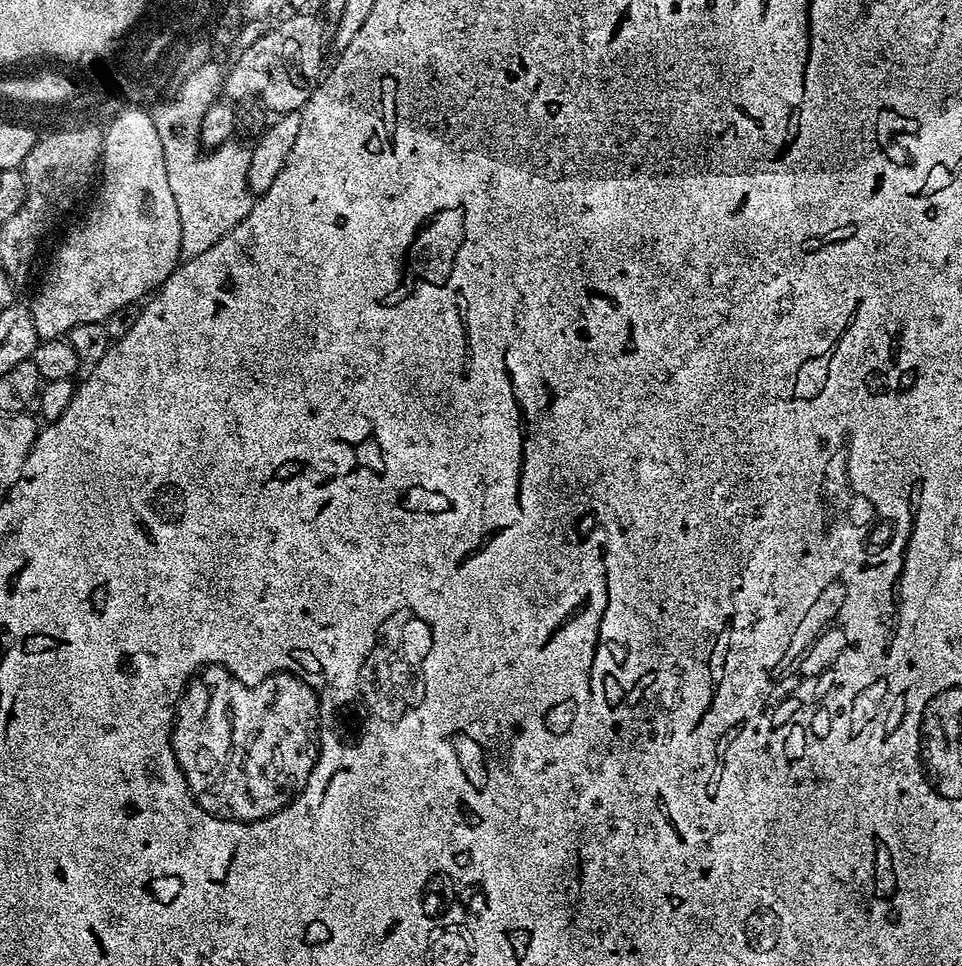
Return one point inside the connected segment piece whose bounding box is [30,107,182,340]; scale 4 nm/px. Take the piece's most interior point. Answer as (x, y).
(129, 242)

